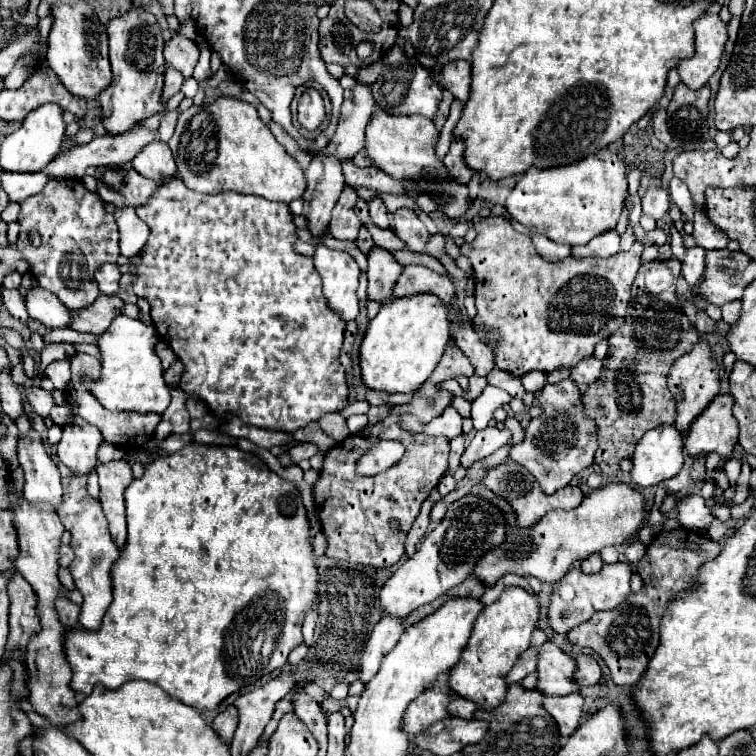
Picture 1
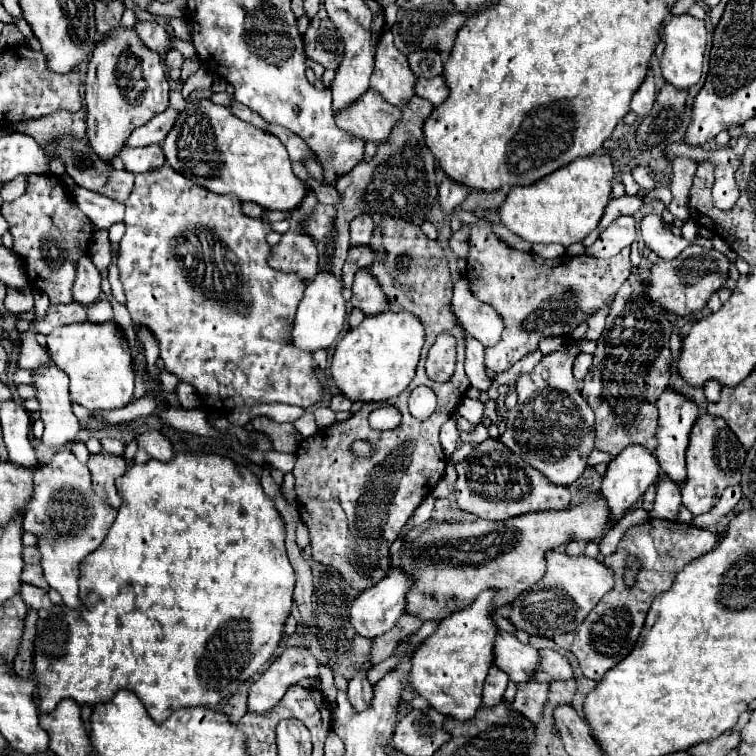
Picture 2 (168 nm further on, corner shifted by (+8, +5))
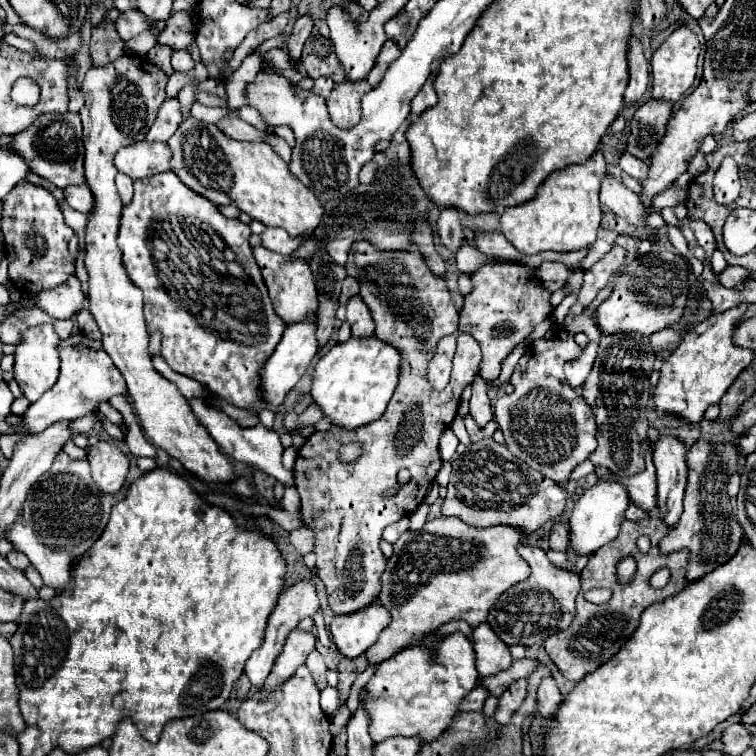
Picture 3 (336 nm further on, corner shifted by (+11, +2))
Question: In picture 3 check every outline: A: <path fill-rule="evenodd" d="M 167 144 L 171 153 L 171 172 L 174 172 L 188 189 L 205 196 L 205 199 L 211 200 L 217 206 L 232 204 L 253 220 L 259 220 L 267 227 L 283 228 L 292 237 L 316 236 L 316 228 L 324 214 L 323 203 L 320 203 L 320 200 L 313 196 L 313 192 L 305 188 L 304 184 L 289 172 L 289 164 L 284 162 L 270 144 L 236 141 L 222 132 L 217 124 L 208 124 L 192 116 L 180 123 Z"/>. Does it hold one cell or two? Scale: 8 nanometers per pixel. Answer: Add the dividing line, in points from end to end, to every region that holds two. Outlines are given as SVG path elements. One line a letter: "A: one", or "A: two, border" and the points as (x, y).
A: one

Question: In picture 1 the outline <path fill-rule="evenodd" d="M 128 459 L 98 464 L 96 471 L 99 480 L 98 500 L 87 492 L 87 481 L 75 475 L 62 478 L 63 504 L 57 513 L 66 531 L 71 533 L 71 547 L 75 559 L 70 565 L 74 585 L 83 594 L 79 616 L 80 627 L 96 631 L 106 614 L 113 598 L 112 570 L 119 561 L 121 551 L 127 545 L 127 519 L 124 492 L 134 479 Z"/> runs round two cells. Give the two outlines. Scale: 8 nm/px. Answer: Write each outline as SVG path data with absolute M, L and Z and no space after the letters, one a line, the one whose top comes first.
M128 459L98 464L96 471L99 480L98 501L109 523L110 536L115 547L123 550L127 545L127 519L124 492L134 479Z
M75 475L62 478L63 504L57 513L66 531L71 533L71 547L75 559L70 565L74 585L83 594L83 603L79 616L80 627L96 631L106 614L113 598L112 570L119 561L121 551L115 547L110 536L109 523L104 515L100 501L87 492L87 481Z

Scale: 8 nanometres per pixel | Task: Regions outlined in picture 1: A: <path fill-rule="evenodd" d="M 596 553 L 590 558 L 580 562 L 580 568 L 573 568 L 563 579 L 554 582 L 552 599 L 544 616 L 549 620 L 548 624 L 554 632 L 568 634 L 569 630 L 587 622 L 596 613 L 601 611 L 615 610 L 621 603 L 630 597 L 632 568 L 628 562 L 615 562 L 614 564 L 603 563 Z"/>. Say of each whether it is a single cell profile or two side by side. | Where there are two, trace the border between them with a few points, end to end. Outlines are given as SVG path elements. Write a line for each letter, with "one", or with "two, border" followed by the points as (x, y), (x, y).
A: two, border (604, 563), (596, 573), (588, 574), (580, 568)

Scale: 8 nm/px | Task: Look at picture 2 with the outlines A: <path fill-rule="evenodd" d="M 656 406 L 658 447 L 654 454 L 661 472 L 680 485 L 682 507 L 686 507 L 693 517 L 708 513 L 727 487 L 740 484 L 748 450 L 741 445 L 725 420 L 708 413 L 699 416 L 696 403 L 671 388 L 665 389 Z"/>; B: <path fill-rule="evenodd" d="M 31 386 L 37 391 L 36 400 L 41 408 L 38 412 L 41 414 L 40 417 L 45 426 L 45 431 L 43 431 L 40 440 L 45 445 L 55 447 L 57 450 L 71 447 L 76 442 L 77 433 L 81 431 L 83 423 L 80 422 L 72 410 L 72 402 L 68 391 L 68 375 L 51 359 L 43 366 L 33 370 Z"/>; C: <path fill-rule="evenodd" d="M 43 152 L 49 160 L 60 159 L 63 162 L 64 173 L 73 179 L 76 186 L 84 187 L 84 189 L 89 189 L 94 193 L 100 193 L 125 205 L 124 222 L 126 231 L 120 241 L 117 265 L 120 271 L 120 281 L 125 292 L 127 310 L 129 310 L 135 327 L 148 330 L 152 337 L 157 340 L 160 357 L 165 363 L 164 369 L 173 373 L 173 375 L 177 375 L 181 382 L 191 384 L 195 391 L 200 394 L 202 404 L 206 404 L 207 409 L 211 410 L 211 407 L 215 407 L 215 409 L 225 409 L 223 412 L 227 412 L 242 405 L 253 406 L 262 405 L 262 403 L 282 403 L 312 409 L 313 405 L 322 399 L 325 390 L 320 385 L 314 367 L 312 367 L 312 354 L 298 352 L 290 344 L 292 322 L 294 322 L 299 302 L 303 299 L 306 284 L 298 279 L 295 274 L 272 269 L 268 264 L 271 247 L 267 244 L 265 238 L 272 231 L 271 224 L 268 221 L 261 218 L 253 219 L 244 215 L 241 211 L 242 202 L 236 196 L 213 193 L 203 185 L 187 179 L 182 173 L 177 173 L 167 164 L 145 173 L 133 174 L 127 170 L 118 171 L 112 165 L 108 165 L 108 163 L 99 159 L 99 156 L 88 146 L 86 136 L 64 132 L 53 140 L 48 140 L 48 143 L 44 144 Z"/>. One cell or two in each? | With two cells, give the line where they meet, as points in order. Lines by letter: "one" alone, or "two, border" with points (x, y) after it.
A: two, border (700, 416), (694, 422), (690, 431), (685, 452), (686, 480), (681, 486)
B: one
C: two, border (135, 174), (132, 188), (125, 203)

